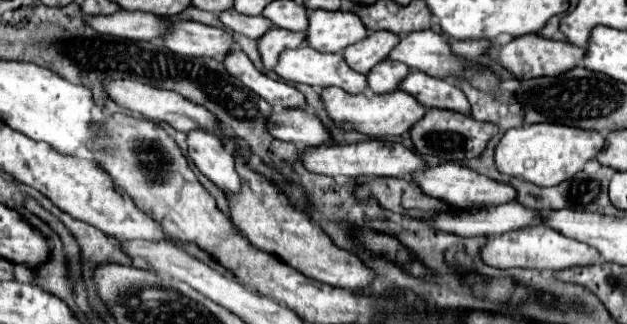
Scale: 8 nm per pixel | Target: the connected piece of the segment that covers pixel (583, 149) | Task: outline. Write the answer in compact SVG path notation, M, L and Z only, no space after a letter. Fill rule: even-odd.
M535 123L509 129L495 147L495 169L503 175L521 177L539 187L553 187L571 179L583 169L585 161L593 159L603 147L603 135L597 131L583 131L567 125Z

